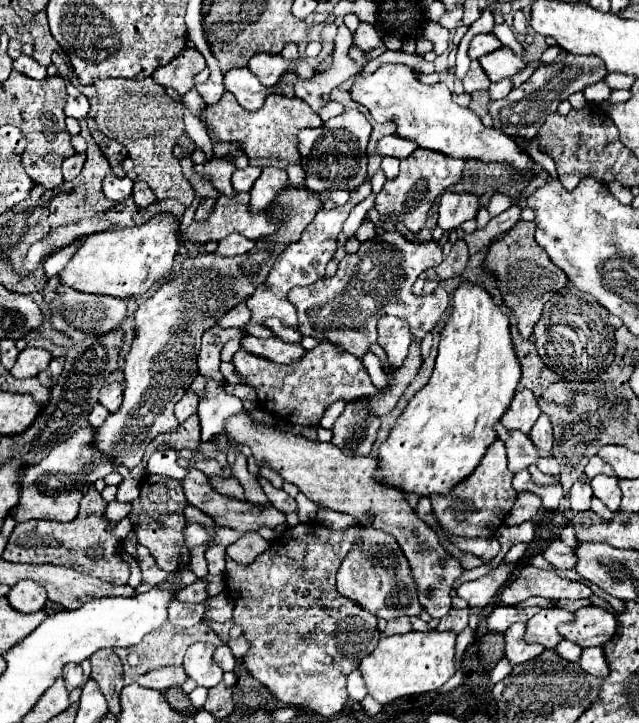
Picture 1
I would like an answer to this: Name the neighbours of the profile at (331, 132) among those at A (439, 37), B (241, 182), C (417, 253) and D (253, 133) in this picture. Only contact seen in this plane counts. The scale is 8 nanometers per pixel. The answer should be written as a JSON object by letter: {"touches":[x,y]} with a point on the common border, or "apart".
{"A":"apart","B":"apart","C":"apart","D":{"touches":[297,140]}}

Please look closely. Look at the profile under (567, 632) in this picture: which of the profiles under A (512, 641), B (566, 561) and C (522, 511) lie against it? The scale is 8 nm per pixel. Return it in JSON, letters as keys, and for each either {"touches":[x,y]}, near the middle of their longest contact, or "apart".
{"A":"apart","B":"apart","C":"apart"}

